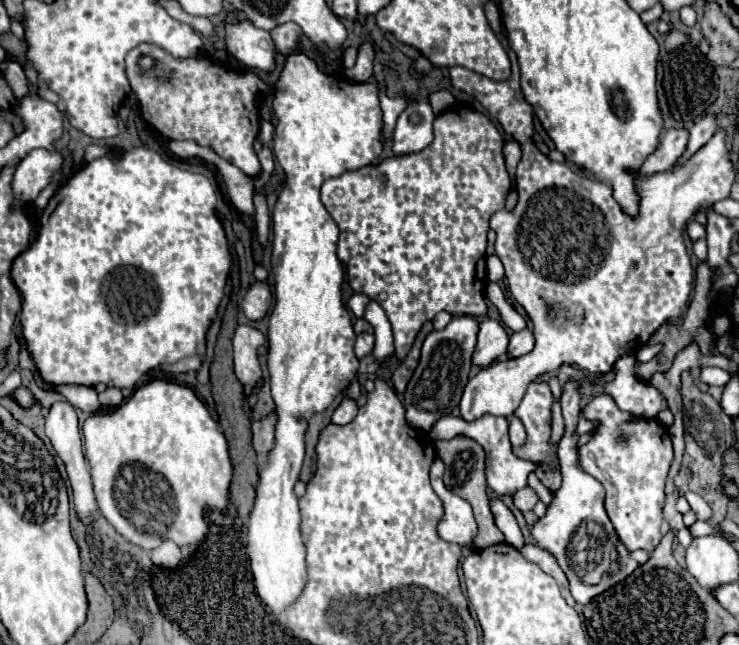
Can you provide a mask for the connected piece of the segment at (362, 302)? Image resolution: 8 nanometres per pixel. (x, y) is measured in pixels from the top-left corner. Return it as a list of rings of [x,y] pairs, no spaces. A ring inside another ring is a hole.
[[[356,293],[356,295],[352,295],[352,299],[348,301],[348,307],[350,307],[350,311],[352,311],[356,317],[362,317],[368,301],[370,301],[370,299],[368,299],[366,295],[358,295],[358,293]]]

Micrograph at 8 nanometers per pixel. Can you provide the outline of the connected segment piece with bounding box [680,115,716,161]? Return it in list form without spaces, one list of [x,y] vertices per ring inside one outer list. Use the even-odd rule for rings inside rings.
[[[706,115],[698,123],[694,123],[694,127],[690,129],[686,153],[680,157],[680,161],[688,161],[688,157],[692,157],[692,153],[696,153],[696,149],[704,147],[710,141],[710,137],[714,135],[714,131],[716,131],[716,117],[714,115]]]

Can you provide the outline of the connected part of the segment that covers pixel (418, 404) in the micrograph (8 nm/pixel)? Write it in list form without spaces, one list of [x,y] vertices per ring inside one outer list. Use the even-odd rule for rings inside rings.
[[[458,315],[452,317],[452,323],[448,323],[446,329],[432,331],[426,337],[422,345],[420,363],[404,393],[406,421],[412,429],[430,431],[440,417],[450,415],[458,407],[472,367],[472,351],[476,345],[476,335],[478,335],[478,321],[470,315]]]

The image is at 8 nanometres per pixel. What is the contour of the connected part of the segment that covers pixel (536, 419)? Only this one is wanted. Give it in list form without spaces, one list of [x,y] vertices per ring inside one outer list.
[[[534,381],[528,385],[528,391],[516,409],[516,415],[522,419],[528,437],[524,445],[514,447],[516,457],[532,461],[536,465],[546,463],[554,467],[558,447],[550,443],[552,405],[554,405],[554,397],[548,383]]]

